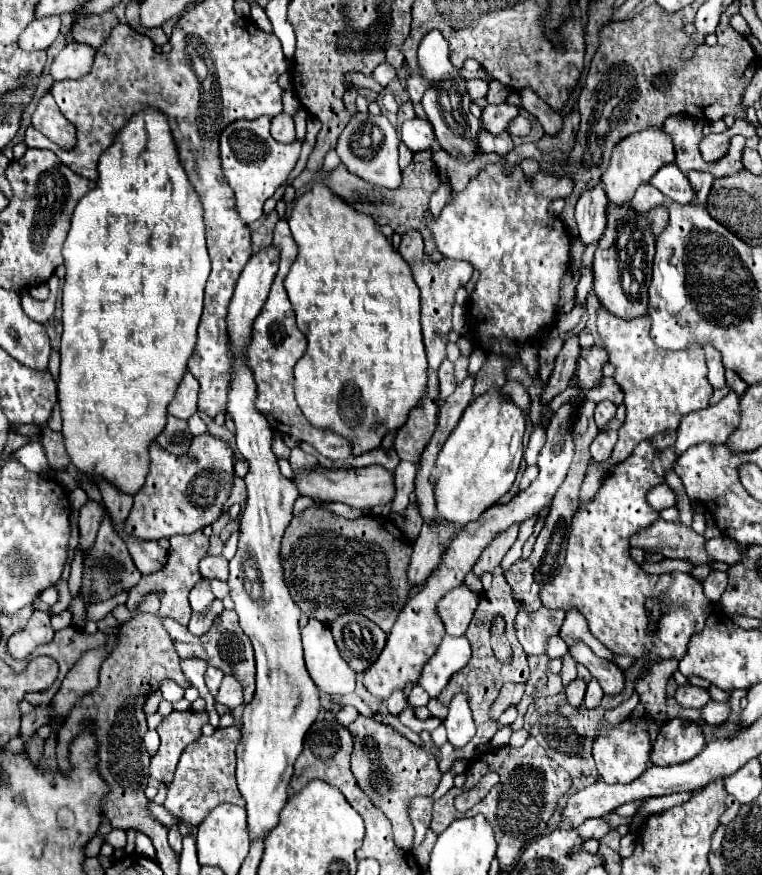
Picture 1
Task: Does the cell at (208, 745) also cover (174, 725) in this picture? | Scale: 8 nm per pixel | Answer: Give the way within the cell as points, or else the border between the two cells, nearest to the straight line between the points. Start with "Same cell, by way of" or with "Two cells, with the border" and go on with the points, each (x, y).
Two cells, with the border (167, 785), (173, 781), (174, 773), (183, 750), (202, 735)

